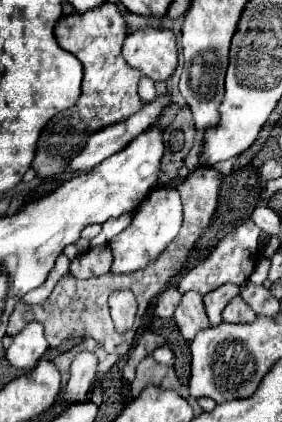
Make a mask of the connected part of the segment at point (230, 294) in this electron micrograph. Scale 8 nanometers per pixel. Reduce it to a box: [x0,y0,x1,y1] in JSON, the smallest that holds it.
[204,284,240,326]

